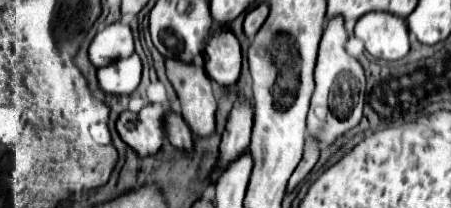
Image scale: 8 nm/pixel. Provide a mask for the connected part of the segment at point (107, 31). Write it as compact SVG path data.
M111 23L95 35L89 45L89 59L95 67L105 67L117 59L129 57L133 53L133 33L129 25Z

